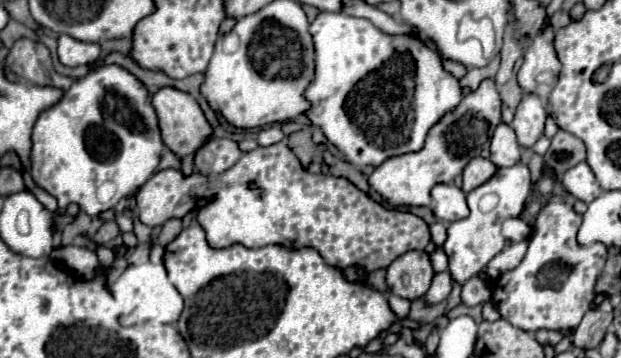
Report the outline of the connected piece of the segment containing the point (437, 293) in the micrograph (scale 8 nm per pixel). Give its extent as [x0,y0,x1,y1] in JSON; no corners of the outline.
[424,271,452,305]

